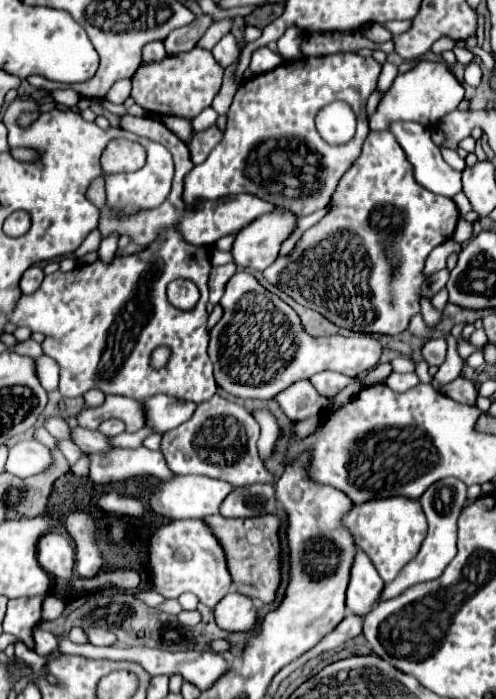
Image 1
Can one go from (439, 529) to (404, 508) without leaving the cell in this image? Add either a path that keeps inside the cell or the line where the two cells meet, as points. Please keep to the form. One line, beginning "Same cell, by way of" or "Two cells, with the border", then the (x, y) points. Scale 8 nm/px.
Two cells, with the border (385, 583), (393, 581), (398, 576), (398, 573), (401, 573), (401, 570), (410, 561), (414, 560), (426, 538), (429, 525), (419, 498)

